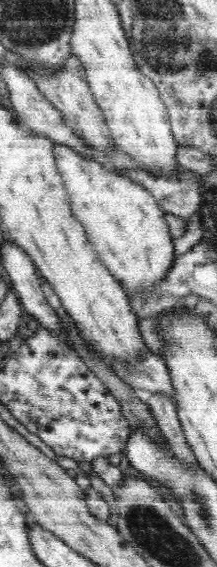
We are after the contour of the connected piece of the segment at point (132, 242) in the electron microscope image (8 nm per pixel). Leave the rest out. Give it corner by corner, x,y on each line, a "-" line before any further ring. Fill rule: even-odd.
55,144
53,148
58,172
62,175
64,186
69,194
71,213
86,229
87,237
102,264
114,275
122,288
131,292
150,292
154,290
174,266
174,242
165,214
150,190
141,183
134,182
118,170
109,171
101,163
80,155
71,147

